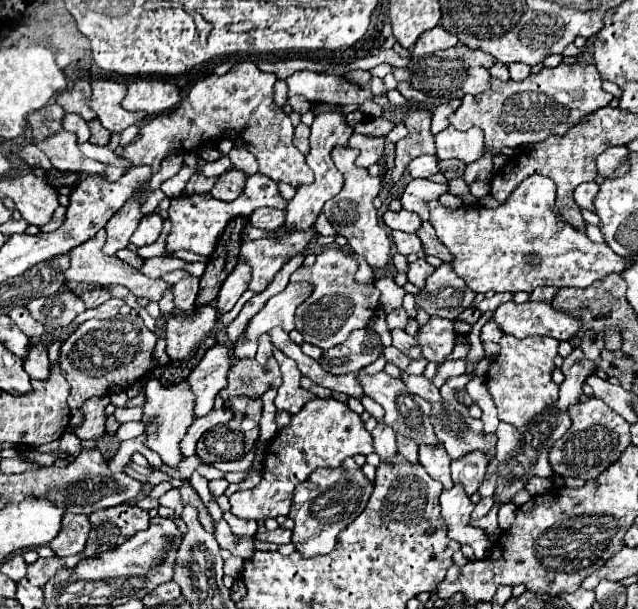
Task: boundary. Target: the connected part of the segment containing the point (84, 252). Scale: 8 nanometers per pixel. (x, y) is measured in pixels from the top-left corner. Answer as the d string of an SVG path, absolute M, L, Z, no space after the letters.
M102 229L102 231L98 231L98 235L94 235L94 239L88 239L86 243L82 243L82 245L74 247L74 251L70 251L70 267L66 269L66 275L64 275L66 281L76 281L76 283L102 283L102 285L118 283L118 285L128 287L136 297L146 297L150 301L160 301L164 291L172 291L174 289L174 285L166 283L160 277L158 279L150 279L142 271L138 271L138 269L130 267L128 263L124 263L122 259L104 255L102 253L104 239L106 239L106 233Z

